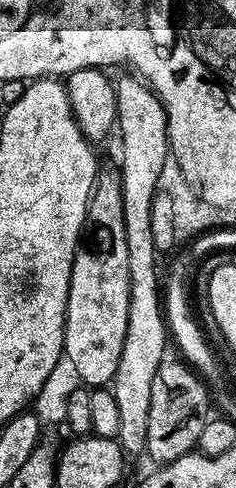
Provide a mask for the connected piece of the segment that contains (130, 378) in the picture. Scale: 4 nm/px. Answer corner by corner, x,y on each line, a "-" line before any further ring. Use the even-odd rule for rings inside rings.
126,75
114,82
117,103
117,134
119,149
123,152
123,173
118,174
123,187
123,218
125,235
129,243
129,327
125,335
125,347
121,347
121,359
117,363
115,380
109,386
115,397
120,419
117,440
127,455
142,454
147,447
149,431
149,395
153,395
153,375
168,356
169,330
164,318
164,302
161,300
161,279
155,270
157,250
151,230
151,208
156,193
160,192
159,180
163,168
169,165
167,144
167,113
159,102
159,96
150,85
134,75

